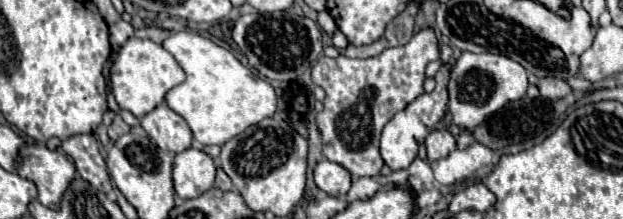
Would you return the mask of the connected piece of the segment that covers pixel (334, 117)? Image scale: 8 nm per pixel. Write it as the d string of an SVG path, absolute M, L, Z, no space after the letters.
M431 28L419 30L405 46L387 48L375 58L351 60L343 54L339 58L319 58L313 66L311 78L327 94L323 100L325 108L317 114L317 124L323 136L323 154L331 162L345 166L353 176L377 176L385 164L377 152L381 128L395 112L403 110L413 98L423 94L425 66L437 58L439 48Z

